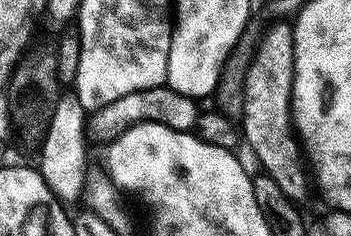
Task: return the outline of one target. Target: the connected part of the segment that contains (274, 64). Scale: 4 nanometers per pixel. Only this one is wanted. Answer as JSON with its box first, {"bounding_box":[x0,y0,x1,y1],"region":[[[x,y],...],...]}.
{"bounding_box":[242,20,304,196],"region":[[[276,20],[264,34],[256,55],[251,55],[248,70],[244,76],[244,117],[242,119],[242,138],[252,145],[256,158],[263,169],[273,175],[280,187],[289,196],[297,196],[304,190],[300,174],[296,171],[296,150],[288,139],[290,134],[290,107],[292,105],[292,77],[296,71],[293,27],[287,21]]]}

